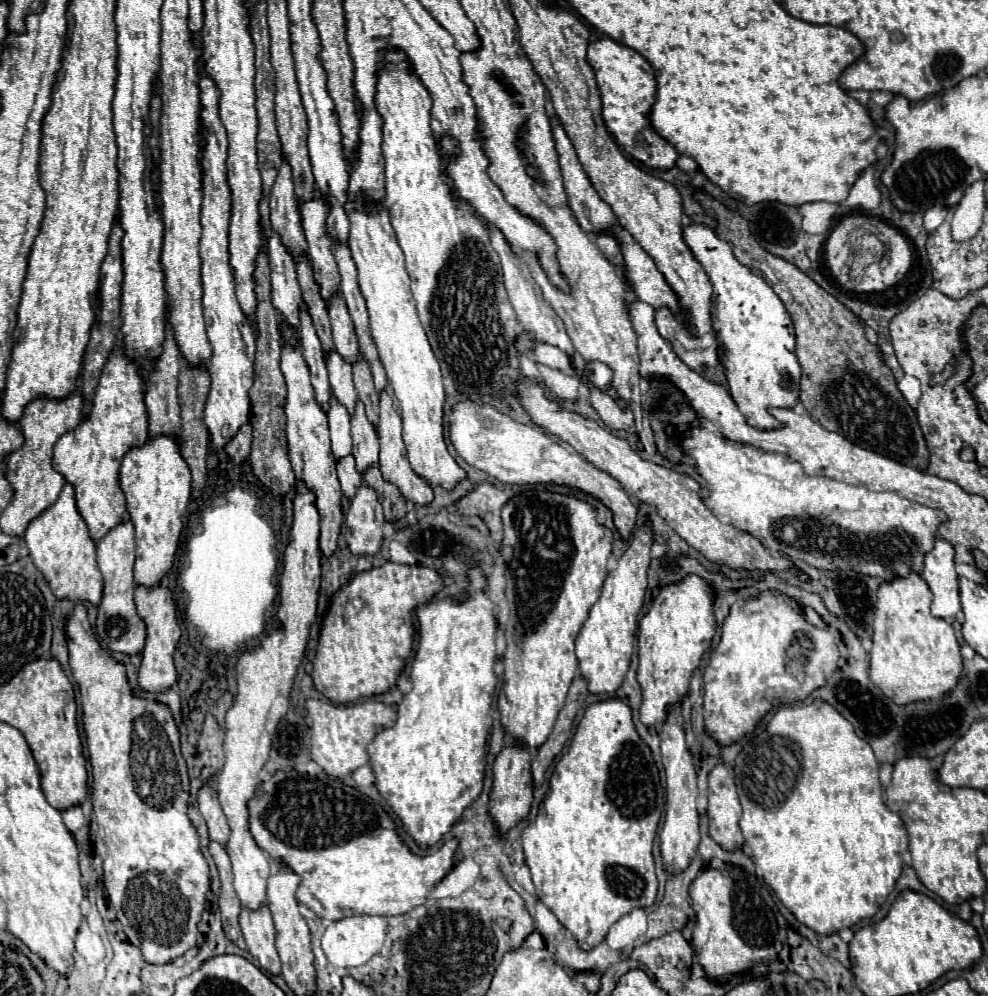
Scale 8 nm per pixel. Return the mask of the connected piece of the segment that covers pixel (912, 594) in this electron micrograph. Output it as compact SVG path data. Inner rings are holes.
M921 575L881 583L871 649L871 681L897 705L939 701L959 683L963 661L951 623L931 615L933 595Z

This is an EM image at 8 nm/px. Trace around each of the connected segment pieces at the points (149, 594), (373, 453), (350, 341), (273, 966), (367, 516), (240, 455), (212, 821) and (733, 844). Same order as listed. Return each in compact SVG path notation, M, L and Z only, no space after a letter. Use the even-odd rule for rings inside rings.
M163 585L151 587L151 589L137 587L135 589L135 607L147 627L147 643L141 651L143 659L141 659L141 667L139 667L139 675L137 675L139 687L149 693L165 693L179 681L179 675L173 665L173 651L181 637L181 629L177 623L177 613L175 613L175 603L173 603L171 591Z
M357 401L355 415L351 417L351 435L357 471L365 473L371 465L379 463L379 437L375 427L367 421L361 401Z
M339 295L331 297L327 309L329 309L329 319L331 319L335 349L347 363L353 365L357 361L357 355L359 355L359 343L357 343L353 321L349 317L349 311L347 311L343 297L339 297Z
M243 907L239 923L249 953L259 961L259 965L267 973L281 975L281 959L275 949L275 927L269 909L261 907L257 911L251 911Z
M361 485L345 519L345 541L353 555L375 555L381 549L385 517L377 493L369 485Z
M241 425L239 433L225 445L225 451L235 465L245 463L251 451L251 425Z
M203 785L199 789L197 803L199 803L199 811L205 817L207 827L209 827L209 839L225 845L229 839L229 827L227 827L227 817L223 815L221 805L217 801L217 793L209 785Z
M719 763L709 773L709 835L721 845L723 851L737 851L743 847L743 835L739 829L741 803L737 797L735 781L727 771L727 765Z

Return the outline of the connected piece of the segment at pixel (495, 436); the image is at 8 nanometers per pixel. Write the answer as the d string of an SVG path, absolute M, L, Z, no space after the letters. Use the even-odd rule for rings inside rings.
M465 401L453 407L449 437L459 457L463 457L469 465L505 485L563 485L575 487L595 497L607 509L611 509L613 523L621 539L631 539L631 533L637 523L637 503L629 499L625 489L611 475L597 469L593 463L585 461L571 447L559 443L555 435L547 435L529 425L521 425L511 417L499 413L491 405Z

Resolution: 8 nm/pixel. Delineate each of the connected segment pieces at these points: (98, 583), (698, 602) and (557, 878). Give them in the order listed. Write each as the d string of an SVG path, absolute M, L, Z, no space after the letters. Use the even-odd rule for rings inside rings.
M65 485L59 499L33 519L25 531L25 545L35 567L43 573L49 589L57 599L69 599L75 603L93 603L95 607L103 595L103 577L95 561L95 543L89 537L89 529L75 505L75 493L71 485Z
M689 575L677 585L663 587L653 601L653 607L639 623L639 667L637 681L641 685L643 701L639 719L647 727L665 723L669 705L677 705L689 691L689 679L699 667L701 655L711 647L715 635L711 587L697 575Z
M607 699L587 707L575 729L569 751L555 765L541 813L521 835L525 863L531 871L537 899L551 909L567 931L571 931L579 949L589 951L597 947L605 939L609 927L631 909L653 905L657 877L651 847L663 807L659 773L651 751L633 727L629 705L621 699Z

